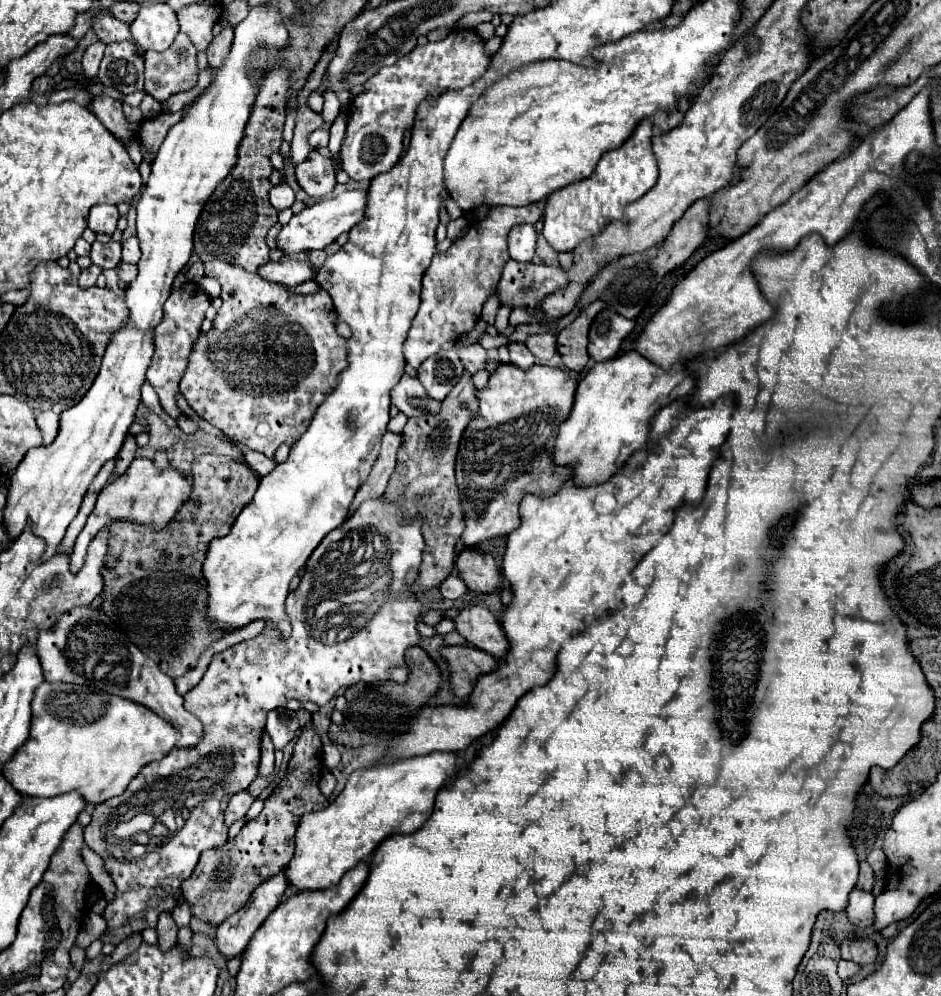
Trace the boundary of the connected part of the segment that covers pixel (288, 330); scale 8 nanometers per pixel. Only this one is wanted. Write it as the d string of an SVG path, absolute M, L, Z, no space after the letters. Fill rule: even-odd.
M224 260L206 262L204 268L204 276L220 282L220 298L224 304L214 318L212 330L200 334L196 340L180 382L180 392L196 414L220 428L226 436L274 460L274 452L282 442L294 444L306 430L314 408L330 394L338 372L346 368L346 340L334 330L336 312L332 298L326 290L306 296L296 294L284 284L264 280L262 276L234 268L234 264L226 264Z

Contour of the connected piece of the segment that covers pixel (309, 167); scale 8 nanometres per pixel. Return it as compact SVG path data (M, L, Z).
M316 150L308 154L308 158L296 166L296 180L302 190L314 198L326 196L336 186L336 170L330 158L320 156Z

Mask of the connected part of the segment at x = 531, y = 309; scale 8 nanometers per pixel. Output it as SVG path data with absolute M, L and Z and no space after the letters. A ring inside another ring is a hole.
M508 260L498 282L498 300L502 306L524 308L532 318L542 318L540 304L546 296L568 284L568 274L562 268L532 266L516 260Z

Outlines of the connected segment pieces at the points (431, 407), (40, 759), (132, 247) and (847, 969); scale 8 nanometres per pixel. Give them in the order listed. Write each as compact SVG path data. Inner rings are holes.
M402 376L398 386L392 392L392 404L404 412L406 416L422 416L422 414L436 414L442 406L440 400L432 400L418 378Z
M50 682L36 690L30 732L30 742L6 764L6 778L14 788L40 798L78 790L90 804L122 794L142 766L160 760L180 740L170 722L138 702L106 692L76 694L70 684Z
M130 236L128 240L122 242L122 262L136 264L140 260L140 256L142 256L142 252L140 252L138 236Z
M840 960L840 962L838 962L838 976L840 976L842 980L852 978L858 970L860 970L860 966L858 966L856 962L850 962L850 960Z

